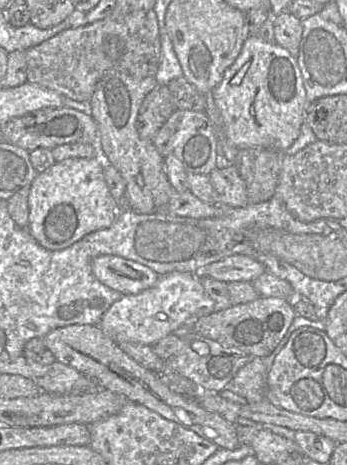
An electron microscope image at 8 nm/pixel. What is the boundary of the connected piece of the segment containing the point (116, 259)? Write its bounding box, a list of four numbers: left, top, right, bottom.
[92,255,160,295]

